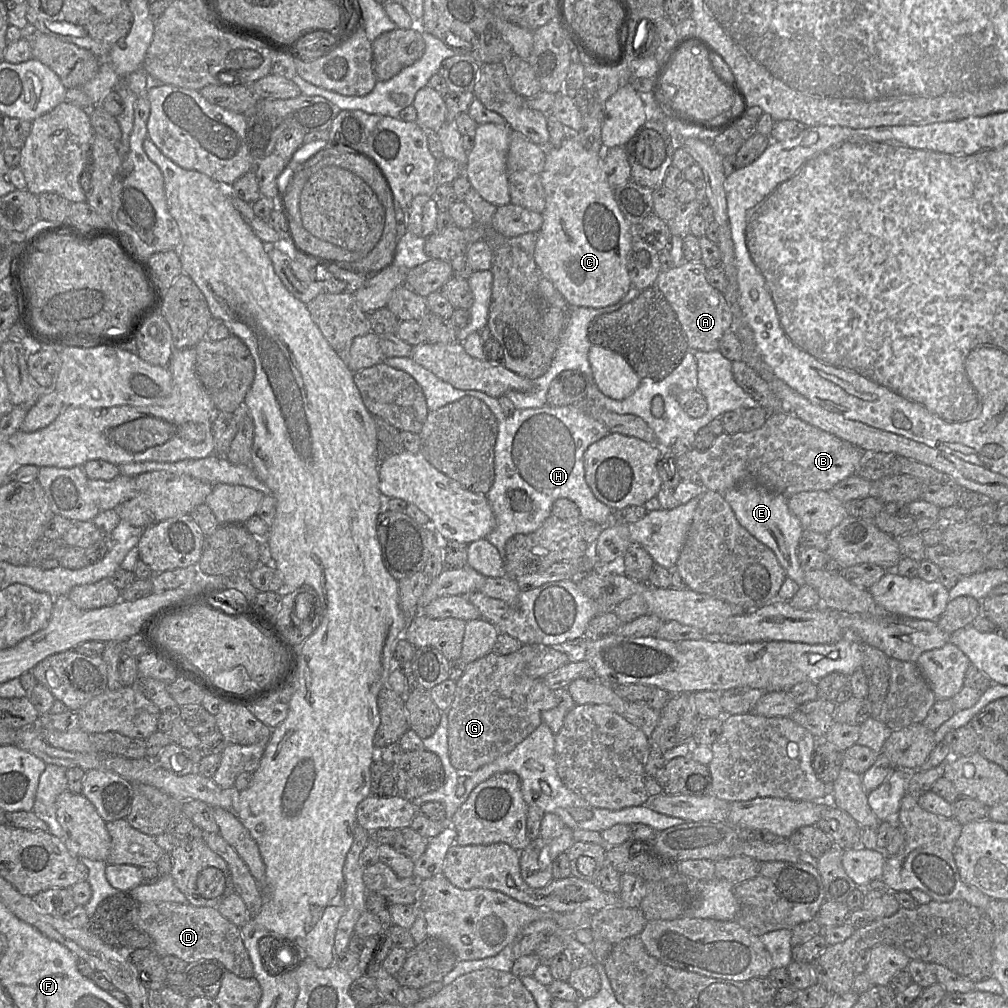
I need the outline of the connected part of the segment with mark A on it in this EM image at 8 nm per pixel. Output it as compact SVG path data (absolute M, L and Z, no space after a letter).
M684 261L669 270L662 270L656 286L668 300L686 334L692 350L718 350L722 336L734 327L734 318L723 293L712 287L702 261Z

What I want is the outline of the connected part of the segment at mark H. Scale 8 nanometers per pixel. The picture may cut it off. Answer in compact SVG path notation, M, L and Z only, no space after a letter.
M390 357L384 360L387 366L402 370L409 374L420 386L425 397L428 411L437 410L463 397L476 397L492 412L497 420L498 434L494 448L494 482L486 494L495 517L494 529L485 537L494 545L501 558L505 558L506 542L517 534L529 534L536 531L551 515L554 502L559 498L572 500L580 511L583 521L590 520L606 526L611 524L613 510L600 502L593 494L585 479L584 453L587 448L598 440L608 436L609 430L599 421L588 415L582 405L542 408L516 409L511 416L502 411L498 399L477 390L460 390L441 380L431 371L416 363L410 357Z

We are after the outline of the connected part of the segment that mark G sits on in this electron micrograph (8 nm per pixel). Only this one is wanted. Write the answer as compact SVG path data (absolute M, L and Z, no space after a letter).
M538 644L523 645L518 651L516 651L516 652L514 652L512 654L509 654L509 655L498 655L498 654L495 654L495 653L491 652L491 653L487 654L486 656L484 656L482 658L479 658L479 659L477 659L477 660L475 660L475 661L470 662L470 663L467 664L466 669L465 669L463 675L460 677L460 679L458 681L456 681L455 697L454 697L454 700L453 700L452 704L450 705L448 711L447 711L447 714L448 714L448 745L449 745L449 756L450 756L451 764L457 770L460 770L460 771L469 771L469 772L470 771L475 771L475 770L479 769L482 766L484 766L484 765L486 765L488 763L493 762L498 757L509 753L510 751L512 751L516 747L516 745L518 745L520 742L522 742L528 735L530 735L542 723L542 716L541 716L542 712L550 710L550 709L558 706L558 702L557 702L557 699L555 697L554 690L552 690L547 685L545 685L544 682L542 681L542 679L540 679L540 678L531 678L531 677L527 676L526 673L525 673L525 667L527 666L527 664L530 661L532 661L540 653L540 651L543 648L545 648L545 647L551 647L551 646L541 646L541 645L538 645Z

